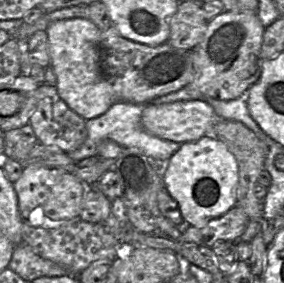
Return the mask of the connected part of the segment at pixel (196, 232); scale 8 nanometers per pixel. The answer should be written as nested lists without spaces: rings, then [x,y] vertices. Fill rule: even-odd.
[[[238,205],[233,206],[225,214],[210,220],[203,227],[184,226],[181,238],[187,242],[212,247],[220,241],[237,242],[243,234],[250,219]]]

